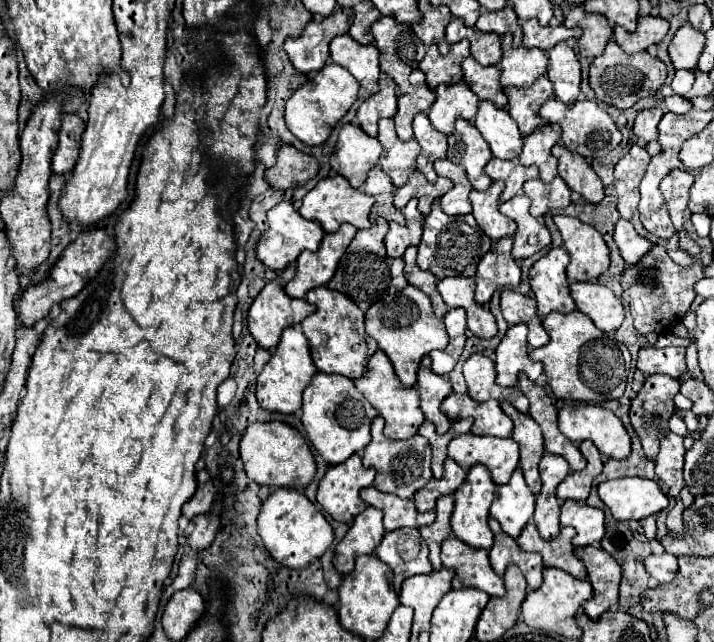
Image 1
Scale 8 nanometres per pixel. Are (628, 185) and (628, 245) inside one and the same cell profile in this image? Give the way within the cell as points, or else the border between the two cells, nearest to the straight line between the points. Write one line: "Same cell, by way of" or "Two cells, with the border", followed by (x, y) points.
Two cells, with the border (620, 218), (629, 220), (635, 227), (635, 230), (641, 236), (648, 238), (652, 245)

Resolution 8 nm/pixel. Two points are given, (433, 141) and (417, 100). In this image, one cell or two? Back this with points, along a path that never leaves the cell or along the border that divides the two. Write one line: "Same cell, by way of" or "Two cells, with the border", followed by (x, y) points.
Two cells, with the border (414, 139), (414, 130), (412, 127), (414, 117), (420, 113), (427, 113)

